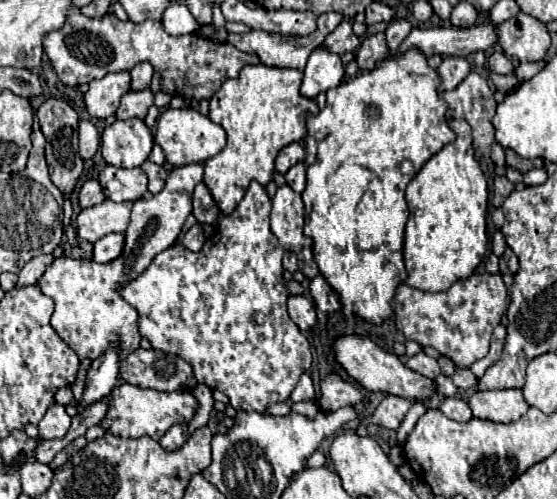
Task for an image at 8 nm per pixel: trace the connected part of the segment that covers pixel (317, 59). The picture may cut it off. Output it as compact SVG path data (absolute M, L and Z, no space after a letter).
M316 47L308 57L300 93L308 99L314 99L318 93L338 87L342 83L342 77L344 77L344 69L342 69L340 55Z

